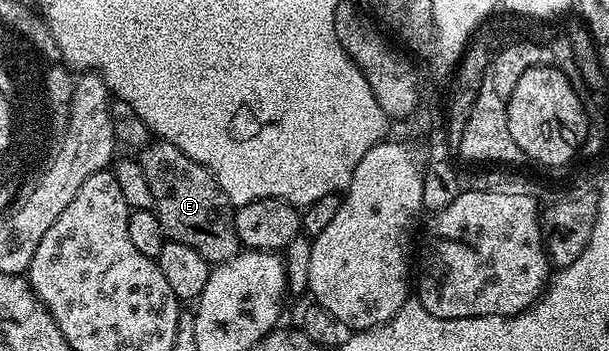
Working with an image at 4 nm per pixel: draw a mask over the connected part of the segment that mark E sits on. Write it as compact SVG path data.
M159 138L153 139L146 147L139 149L138 159L146 174L146 182L150 186L156 217L163 226L168 240L177 240L198 250L198 254L202 254L202 258L206 258L212 266L226 262L240 253L242 245L236 233L234 205L228 201L222 186L218 186L218 182L211 176L208 169L194 162L194 158L182 154L178 146Z

